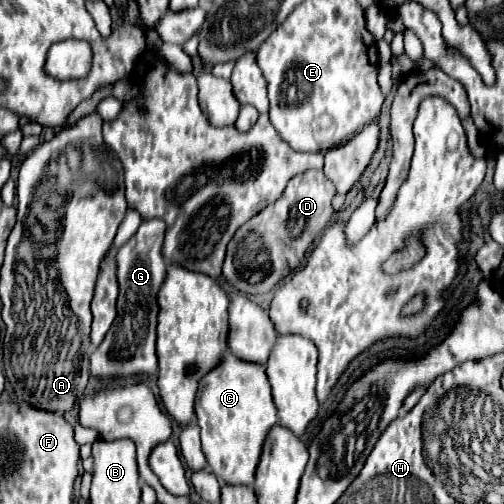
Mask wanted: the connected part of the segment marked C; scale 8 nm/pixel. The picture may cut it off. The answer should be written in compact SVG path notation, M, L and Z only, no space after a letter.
M227 352L225 360L201 382L201 396L197 396L197 424L201 428L201 442L209 468L219 480L225 484L251 486L263 442L277 424L277 408L271 398L265 366L241 364L241 360L233 360Z

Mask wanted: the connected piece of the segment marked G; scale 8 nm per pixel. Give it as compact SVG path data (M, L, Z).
M147 220L139 226L135 236L117 252L117 318L107 332L101 346L89 356L91 374L97 378L133 376L133 374L153 374L157 370L157 292L165 282L167 264L161 256L161 244L165 236L165 224L161 220Z

